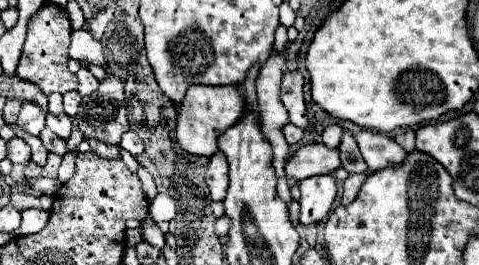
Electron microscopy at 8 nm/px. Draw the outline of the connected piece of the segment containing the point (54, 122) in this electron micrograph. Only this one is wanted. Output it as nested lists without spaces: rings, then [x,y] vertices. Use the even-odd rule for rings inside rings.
[[[48,113],[46,115],[46,127],[48,129],[52,129],[58,137],[62,137],[64,141],[66,139],[70,139],[70,133],[72,133],[73,120],[71,117],[62,113],[62,115],[52,115],[52,113]]]

